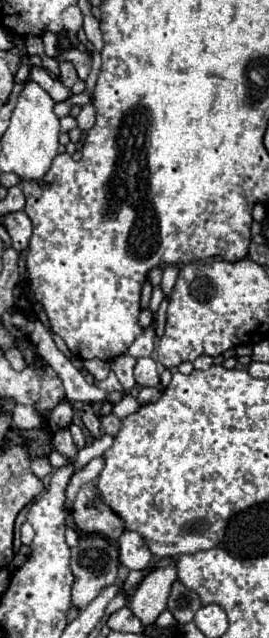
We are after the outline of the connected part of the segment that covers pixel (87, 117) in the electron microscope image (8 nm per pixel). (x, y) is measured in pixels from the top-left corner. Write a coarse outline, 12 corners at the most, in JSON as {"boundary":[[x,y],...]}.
{"boundary":[[92,104],[82,108],[76,120],[82,131],[91,129],[96,121]]}

